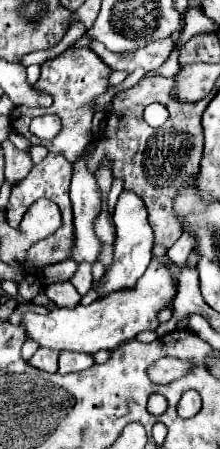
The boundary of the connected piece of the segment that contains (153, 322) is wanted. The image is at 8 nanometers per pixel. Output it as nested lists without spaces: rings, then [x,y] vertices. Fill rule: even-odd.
[[[152,257],[150,269],[140,277],[138,289],[128,289],[122,293],[112,293],[110,297],[96,299],[92,305],[76,305],[74,309],[54,309],[48,315],[26,311],[22,315],[22,327],[26,337],[36,341],[40,347],[54,351],[74,351],[74,353],[96,353],[100,349],[112,351],[118,345],[134,339],[138,333],[150,329],[156,331],[160,325],[158,311],[170,307],[176,295],[172,273],[166,267],[168,257]]]

